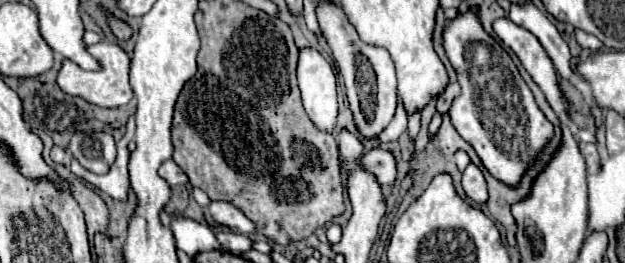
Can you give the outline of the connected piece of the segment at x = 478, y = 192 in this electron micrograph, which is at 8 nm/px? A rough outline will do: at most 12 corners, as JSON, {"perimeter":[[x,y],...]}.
{"perimeter":[[470,163],[462,173],[462,187],[468,199],[488,201],[482,171]]}

